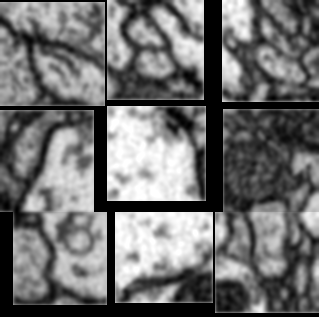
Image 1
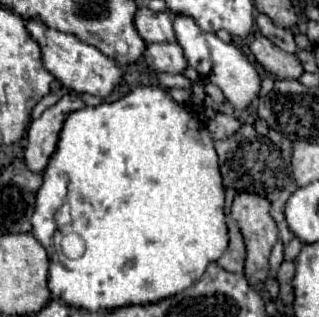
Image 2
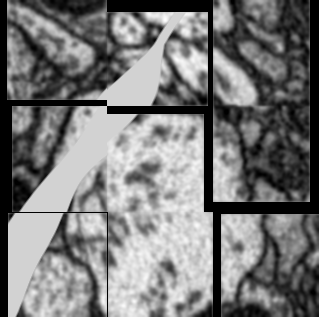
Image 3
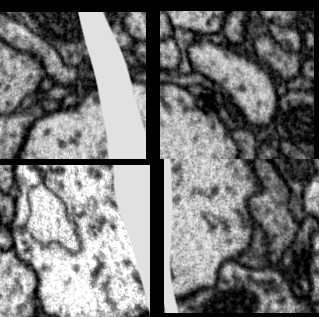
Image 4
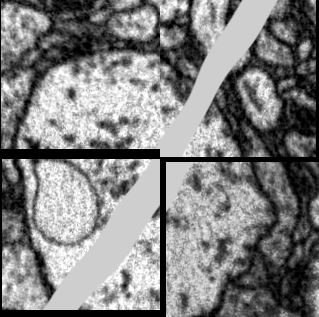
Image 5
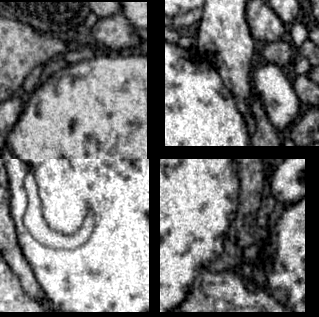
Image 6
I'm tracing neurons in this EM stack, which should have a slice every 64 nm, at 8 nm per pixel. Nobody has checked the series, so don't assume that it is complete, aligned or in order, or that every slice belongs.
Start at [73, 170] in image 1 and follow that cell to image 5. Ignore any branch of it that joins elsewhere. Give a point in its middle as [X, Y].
[145, 129]

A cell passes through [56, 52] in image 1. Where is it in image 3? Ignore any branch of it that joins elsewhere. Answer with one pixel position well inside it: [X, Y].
[75, 56]

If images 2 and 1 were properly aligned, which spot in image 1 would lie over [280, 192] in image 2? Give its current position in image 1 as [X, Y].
[297, 188]

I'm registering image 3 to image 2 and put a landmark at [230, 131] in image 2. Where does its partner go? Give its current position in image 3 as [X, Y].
[251, 133]

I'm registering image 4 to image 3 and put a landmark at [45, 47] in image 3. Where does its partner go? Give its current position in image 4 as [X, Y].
[43, 75]

